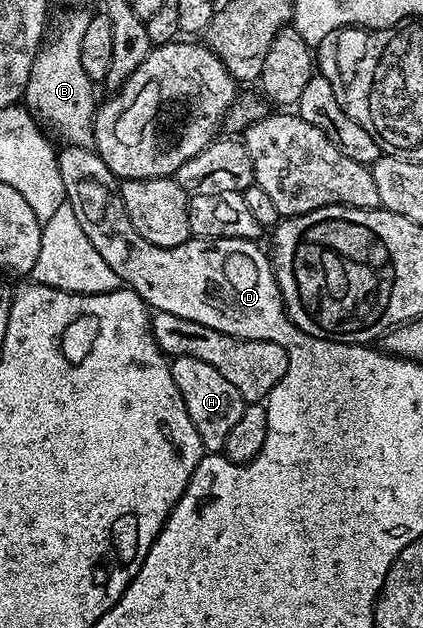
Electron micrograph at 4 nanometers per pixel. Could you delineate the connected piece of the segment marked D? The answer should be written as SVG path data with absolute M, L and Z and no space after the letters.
M83 151L79 154L79 162L75 165L75 177L71 175L64 176L63 191L65 199L70 204L75 214L81 218L85 233L89 235L89 241L97 247L97 251L101 251L101 257L105 259L105 263L109 263L109 267L113 267L113 271L119 276L120 282L126 283L130 288L134 289L139 295L151 306L154 310L161 313L168 313L169 315L177 315L181 319L189 319L193 323L201 323L205 327L209 327L213 331L221 331L228 333L230 337L238 337L245 341L268 341L269 343L277 343L284 347L290 347L297 343L305 343L307 334L301 332L287 313L287 306L283 301L283 293L279 290L279 280L275 278L275 271L273 268L273 261L270 256L267 257L258 248L260 247L256 242L246 241L240 237L196 237L192 236L185 243L181 243L177 247L159 247L153 243L146 241L143 236L136 231L133 223L127 214L127 208L123 206L123 196L115 190L117 185L117 178L114 173L109 171L109 167L102 159L102 156L95 151Z

